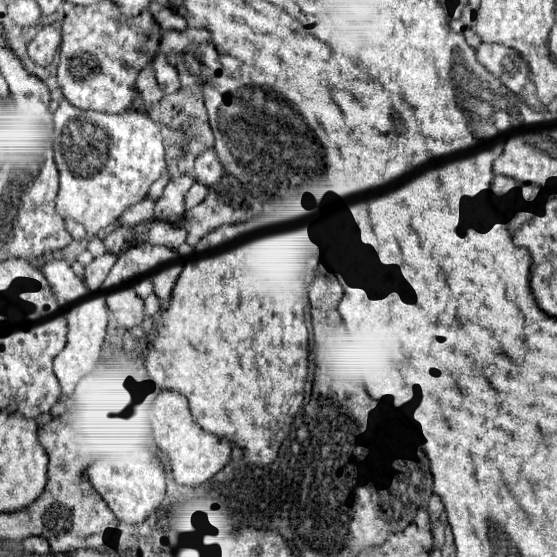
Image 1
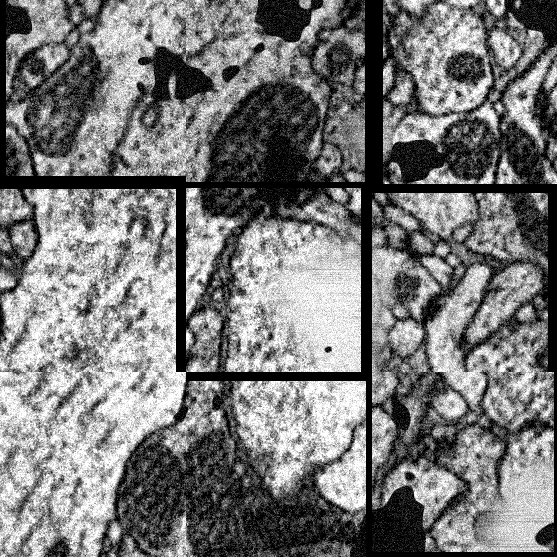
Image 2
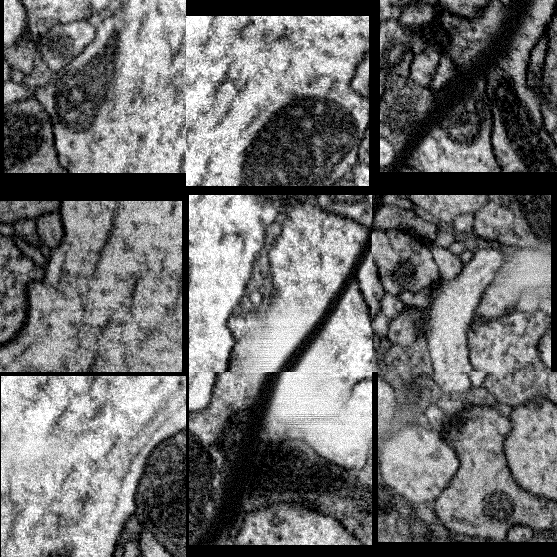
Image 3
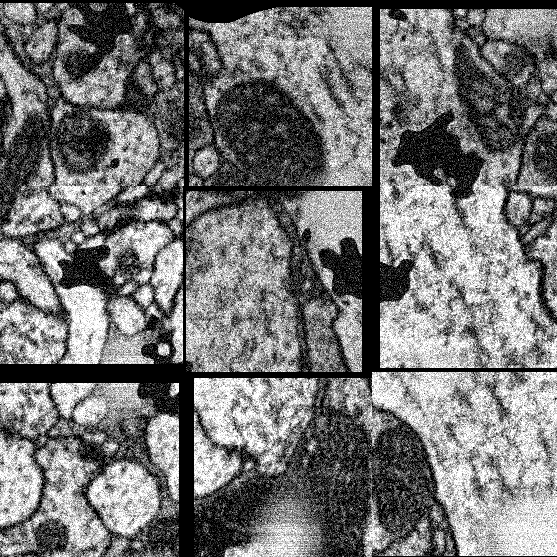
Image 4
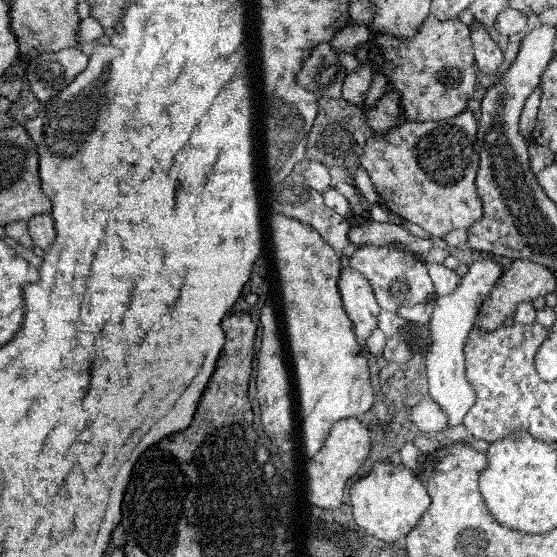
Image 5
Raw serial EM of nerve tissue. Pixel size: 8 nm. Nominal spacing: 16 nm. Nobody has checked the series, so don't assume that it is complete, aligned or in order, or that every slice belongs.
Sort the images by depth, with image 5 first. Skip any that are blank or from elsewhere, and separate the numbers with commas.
5, 3, 4, 1, 2

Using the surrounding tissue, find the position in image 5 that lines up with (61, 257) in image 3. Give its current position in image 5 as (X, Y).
(54, 258)

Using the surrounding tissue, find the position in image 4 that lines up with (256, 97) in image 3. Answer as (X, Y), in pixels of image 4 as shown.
(308, 84)

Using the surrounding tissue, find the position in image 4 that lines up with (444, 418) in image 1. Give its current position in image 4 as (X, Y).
(446, 426)

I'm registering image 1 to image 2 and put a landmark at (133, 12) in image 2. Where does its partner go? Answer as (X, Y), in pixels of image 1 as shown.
(410, 14)

